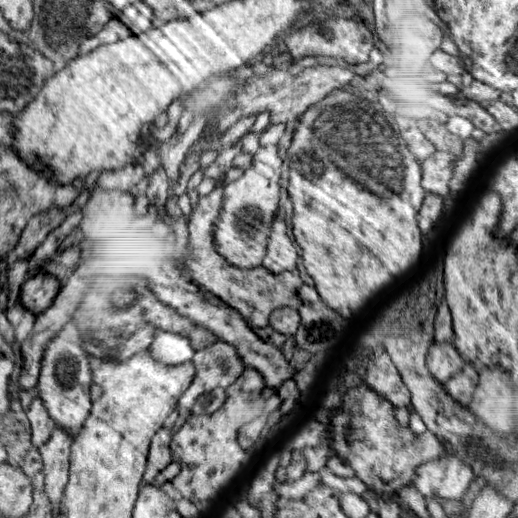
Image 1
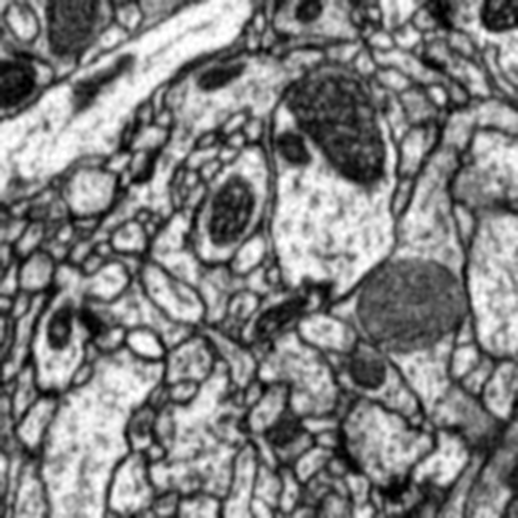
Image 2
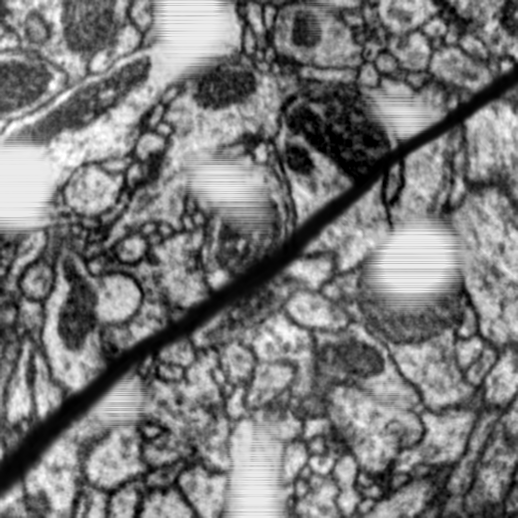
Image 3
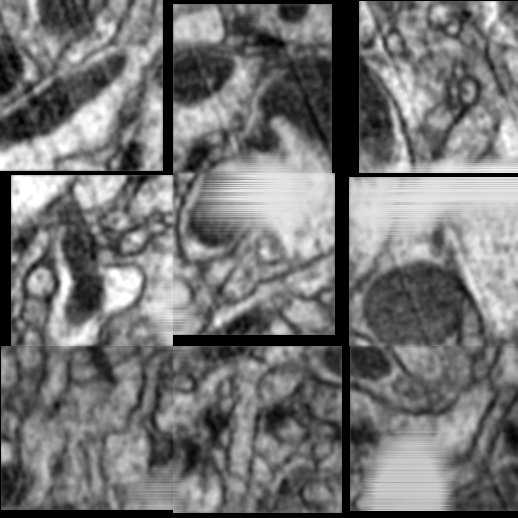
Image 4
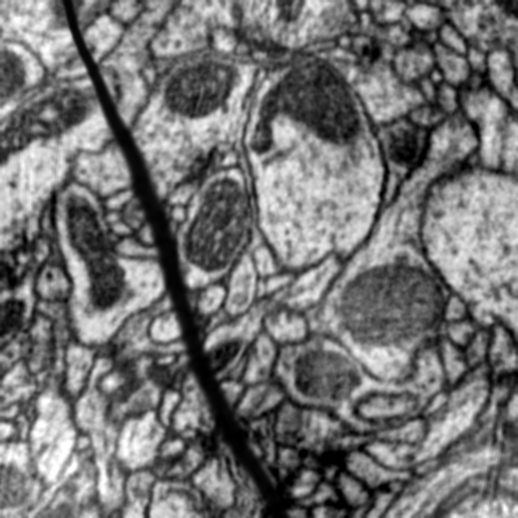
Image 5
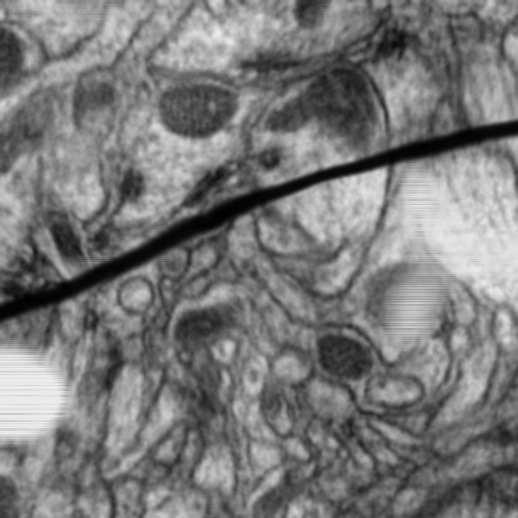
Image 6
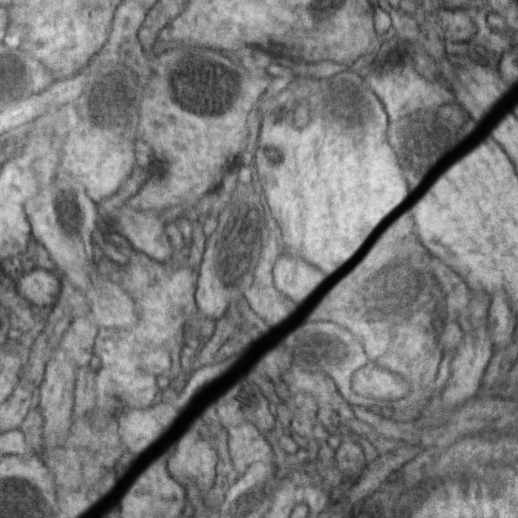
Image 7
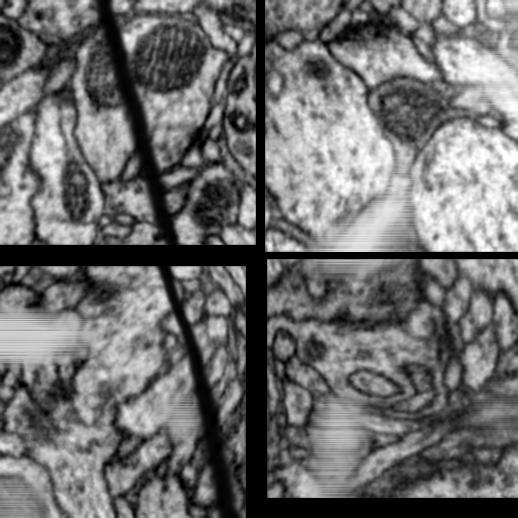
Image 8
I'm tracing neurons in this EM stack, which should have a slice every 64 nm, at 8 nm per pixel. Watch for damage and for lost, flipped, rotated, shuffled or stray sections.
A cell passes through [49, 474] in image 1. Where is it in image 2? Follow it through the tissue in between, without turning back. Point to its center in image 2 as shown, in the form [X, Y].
[31, 430]

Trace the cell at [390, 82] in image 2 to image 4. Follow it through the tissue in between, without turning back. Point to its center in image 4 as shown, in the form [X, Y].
[398, 61]

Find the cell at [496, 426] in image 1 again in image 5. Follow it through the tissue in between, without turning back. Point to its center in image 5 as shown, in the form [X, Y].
[503, 354]

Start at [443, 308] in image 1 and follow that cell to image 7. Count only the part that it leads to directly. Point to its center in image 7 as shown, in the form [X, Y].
[447, 279]

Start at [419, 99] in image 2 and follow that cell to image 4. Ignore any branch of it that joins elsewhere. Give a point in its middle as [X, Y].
[434, 73]

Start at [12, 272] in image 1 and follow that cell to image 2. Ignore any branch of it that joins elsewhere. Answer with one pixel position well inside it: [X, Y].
[9, 286]

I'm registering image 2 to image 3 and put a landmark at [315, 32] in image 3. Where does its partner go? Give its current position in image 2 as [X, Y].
[317, 6]

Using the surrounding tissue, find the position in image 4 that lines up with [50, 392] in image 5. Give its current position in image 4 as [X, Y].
[33, 386]

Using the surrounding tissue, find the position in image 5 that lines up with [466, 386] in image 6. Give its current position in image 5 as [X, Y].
[466, 392]

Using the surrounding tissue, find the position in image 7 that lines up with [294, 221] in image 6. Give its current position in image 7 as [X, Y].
[302, 256]

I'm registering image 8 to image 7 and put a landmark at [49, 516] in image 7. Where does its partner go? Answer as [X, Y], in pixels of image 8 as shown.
[38, 510]

